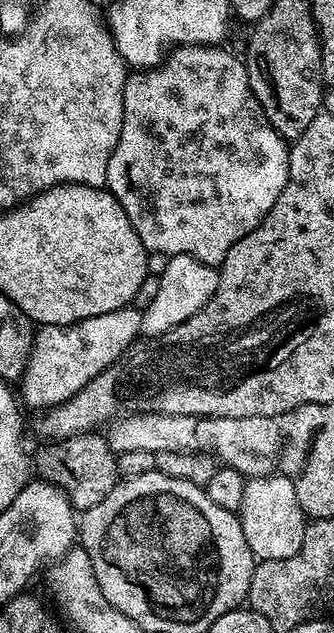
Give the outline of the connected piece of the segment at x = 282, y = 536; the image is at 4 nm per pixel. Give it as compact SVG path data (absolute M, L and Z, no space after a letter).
M273 472L267 476L247 479L238 517L253 558L261 562L292 558L302 548L306 515L298 504L294 484L285 474Z

